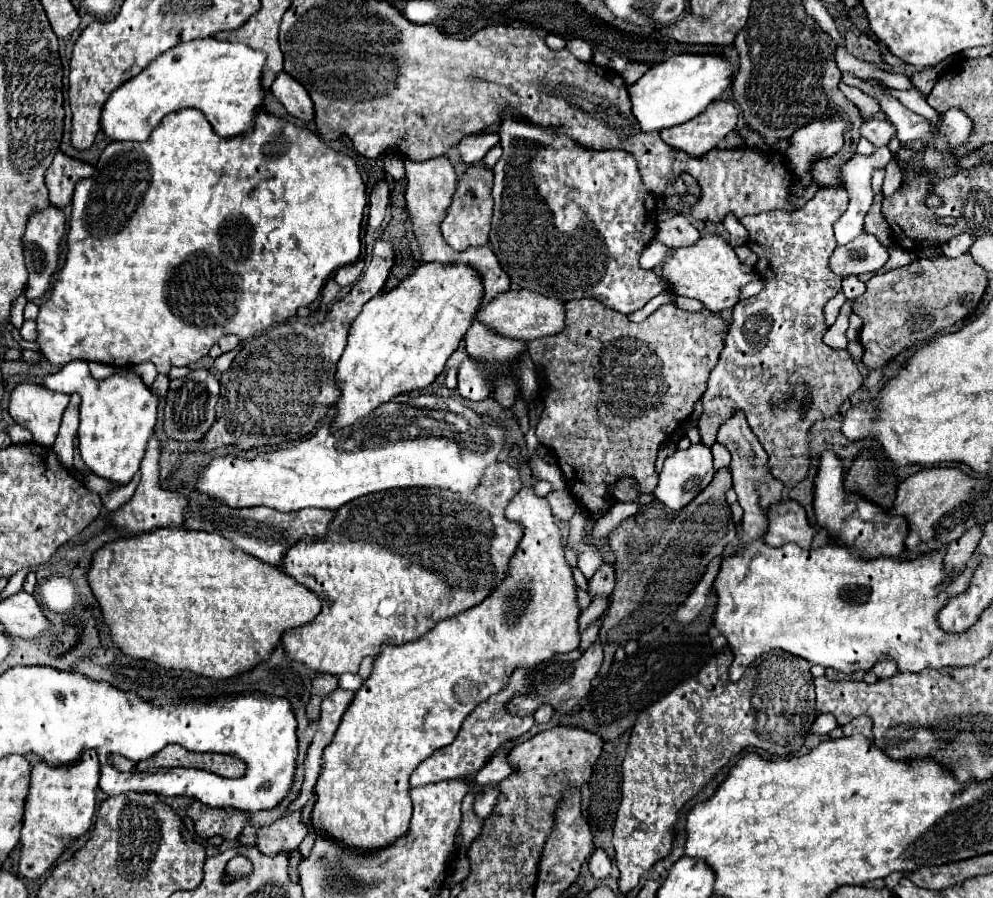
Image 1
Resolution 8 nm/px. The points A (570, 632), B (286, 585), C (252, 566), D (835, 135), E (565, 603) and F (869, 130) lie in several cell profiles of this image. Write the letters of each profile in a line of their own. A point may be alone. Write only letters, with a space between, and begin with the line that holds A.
A E
B C
D
F

